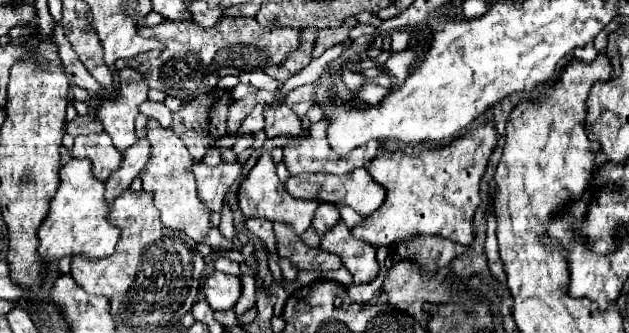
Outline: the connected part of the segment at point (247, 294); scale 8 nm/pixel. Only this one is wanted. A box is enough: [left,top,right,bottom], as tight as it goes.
[234,274,256,316]

